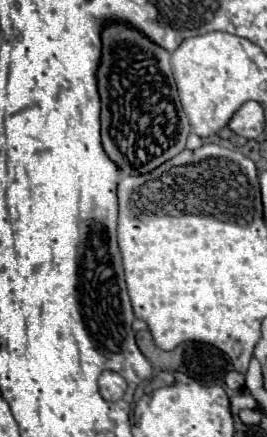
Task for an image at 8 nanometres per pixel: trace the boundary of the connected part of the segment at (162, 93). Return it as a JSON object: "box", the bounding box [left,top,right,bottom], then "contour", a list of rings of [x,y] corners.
{"box":[97,24,191,174],"contour":[[[107,24],[101,34],[103,58],[97,72],[99,96],[101,96],[101,142],[107,156],[125,174],[147,174],[177,156],[185,148],[185,140],[191,132],[189,120],[179,104],[179,94],[171,74],[171,54],[157,44],[151,44],[141,32],[127,28],[123,24]]]}

